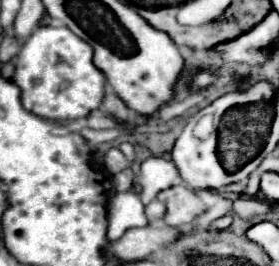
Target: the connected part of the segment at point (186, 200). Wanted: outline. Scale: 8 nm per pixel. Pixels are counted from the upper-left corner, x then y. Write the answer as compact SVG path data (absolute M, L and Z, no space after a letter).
M175 185L157 195L157 201L165 203L167 211L163 217L163 223L169 227L181 227L191 223L201 211L203 203L197 195L197 191L185 187L185 185Z

